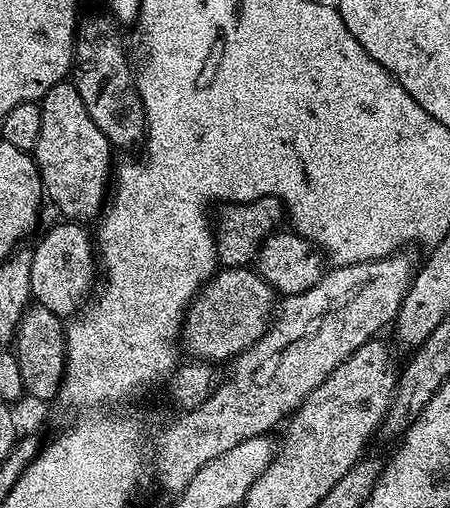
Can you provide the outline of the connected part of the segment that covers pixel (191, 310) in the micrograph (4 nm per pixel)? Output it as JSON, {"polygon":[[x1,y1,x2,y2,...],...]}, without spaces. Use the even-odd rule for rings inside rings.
{"polygon":[[222,268,221,273,214,272,209,280,202,285,193,302,185,310,185,320,181,323,180,344,193,359,200,359,205,363,228,362,239,356,244,349,249,349,265,334,275,316,275,290,258,275,256,268,244,269]]}

